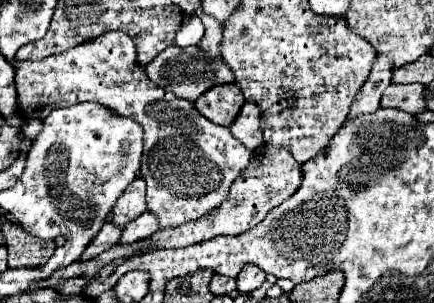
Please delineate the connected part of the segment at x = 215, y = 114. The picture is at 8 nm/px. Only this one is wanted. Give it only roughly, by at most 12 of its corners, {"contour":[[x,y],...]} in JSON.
{"contour":[[222,84],[194,104],[202,116],[230,126],[244,106],[236,84]]}

